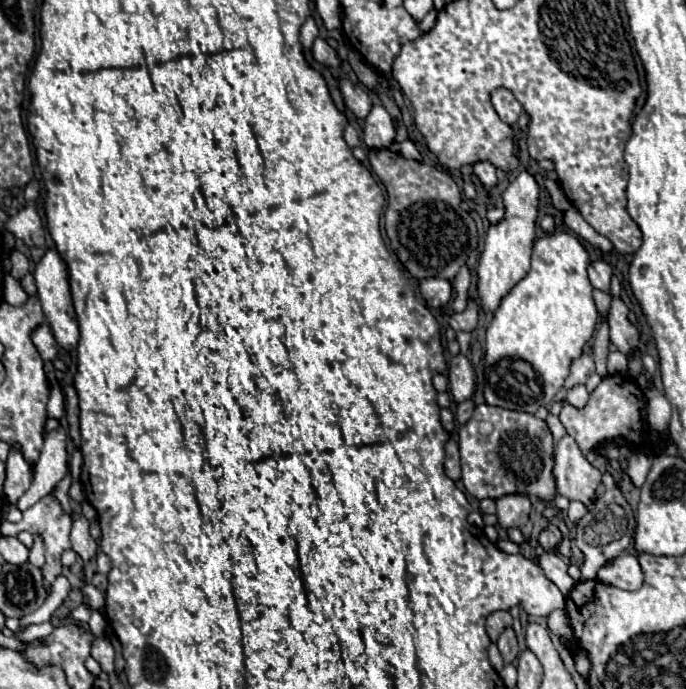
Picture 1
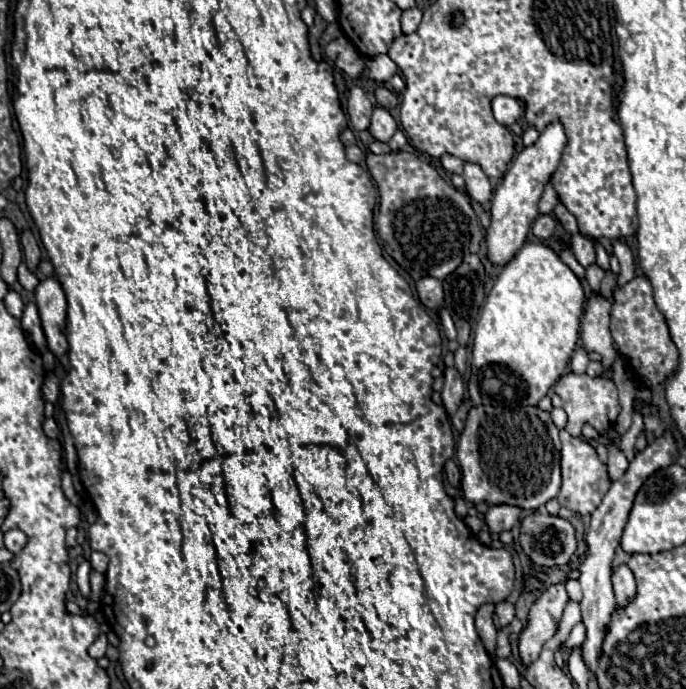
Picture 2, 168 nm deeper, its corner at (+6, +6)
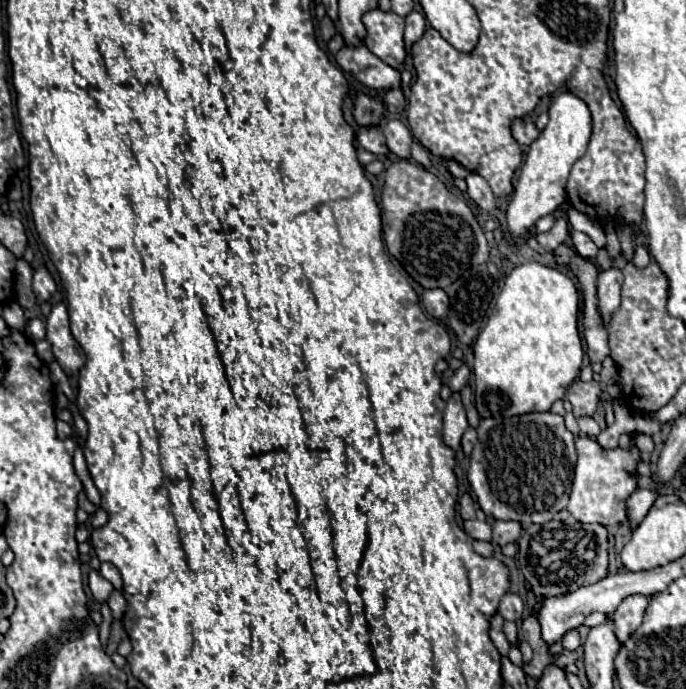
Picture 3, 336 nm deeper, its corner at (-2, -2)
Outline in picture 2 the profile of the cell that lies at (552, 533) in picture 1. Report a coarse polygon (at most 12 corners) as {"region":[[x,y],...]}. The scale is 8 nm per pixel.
{"region":[[543,511],[521,521],[525,555],[543,567],[567,565],[573,525]]}

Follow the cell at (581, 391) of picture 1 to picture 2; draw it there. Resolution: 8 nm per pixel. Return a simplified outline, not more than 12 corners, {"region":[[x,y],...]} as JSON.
{"region":[[579,347],[571,357],[571,373],[583,375],[589,357]]}

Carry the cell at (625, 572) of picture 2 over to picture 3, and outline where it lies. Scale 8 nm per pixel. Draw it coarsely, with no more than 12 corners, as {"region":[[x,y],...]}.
{"region":[[627,597],[613,613],[615,635],[625,643],[641,625],[645,597]]}

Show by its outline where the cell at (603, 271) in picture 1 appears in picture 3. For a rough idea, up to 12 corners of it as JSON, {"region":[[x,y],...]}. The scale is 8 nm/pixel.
{"region":[[571,231],[573,247],[589,259],[597,257],[597,245],[589,235]]}

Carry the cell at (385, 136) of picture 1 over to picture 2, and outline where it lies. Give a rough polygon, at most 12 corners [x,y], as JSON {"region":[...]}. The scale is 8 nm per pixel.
{"region":[[383,107],[373,109],[369,133],[389,141],[397,123]]}

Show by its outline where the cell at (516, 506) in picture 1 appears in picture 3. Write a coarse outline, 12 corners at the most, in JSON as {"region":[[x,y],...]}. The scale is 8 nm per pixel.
{"region":[[495,521],[493,543],[515,543],[521,535],[517,521]]}

